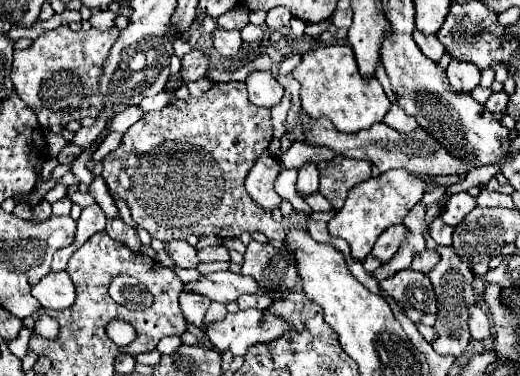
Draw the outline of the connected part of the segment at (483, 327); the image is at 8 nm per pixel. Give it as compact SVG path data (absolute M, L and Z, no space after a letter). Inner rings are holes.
M476 305L470 307L470 319L468 319L468 329L472 339L476 341L484 341L488 337L492 337L492 327L490 327L490 319L484 315L484 311Z

